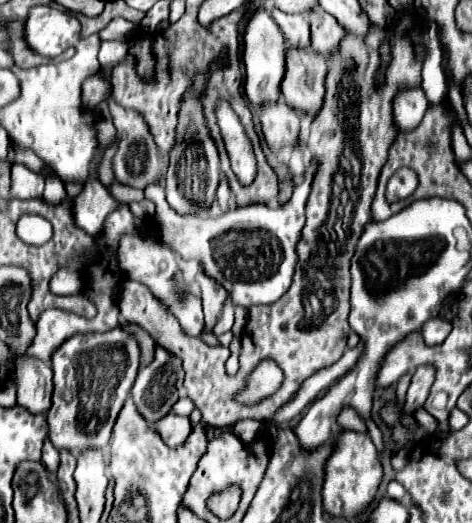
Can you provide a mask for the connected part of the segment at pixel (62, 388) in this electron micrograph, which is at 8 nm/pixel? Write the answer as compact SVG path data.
M124 326L112 328L108 332L88 332L72 336L54 352L52 368L54 368L54 400L48 416L50 442L54 444L56 450L70 450L74 454L84 450L102 450L112 436L116 416L124 406L140 368L140 344L136 336L124 330Z

